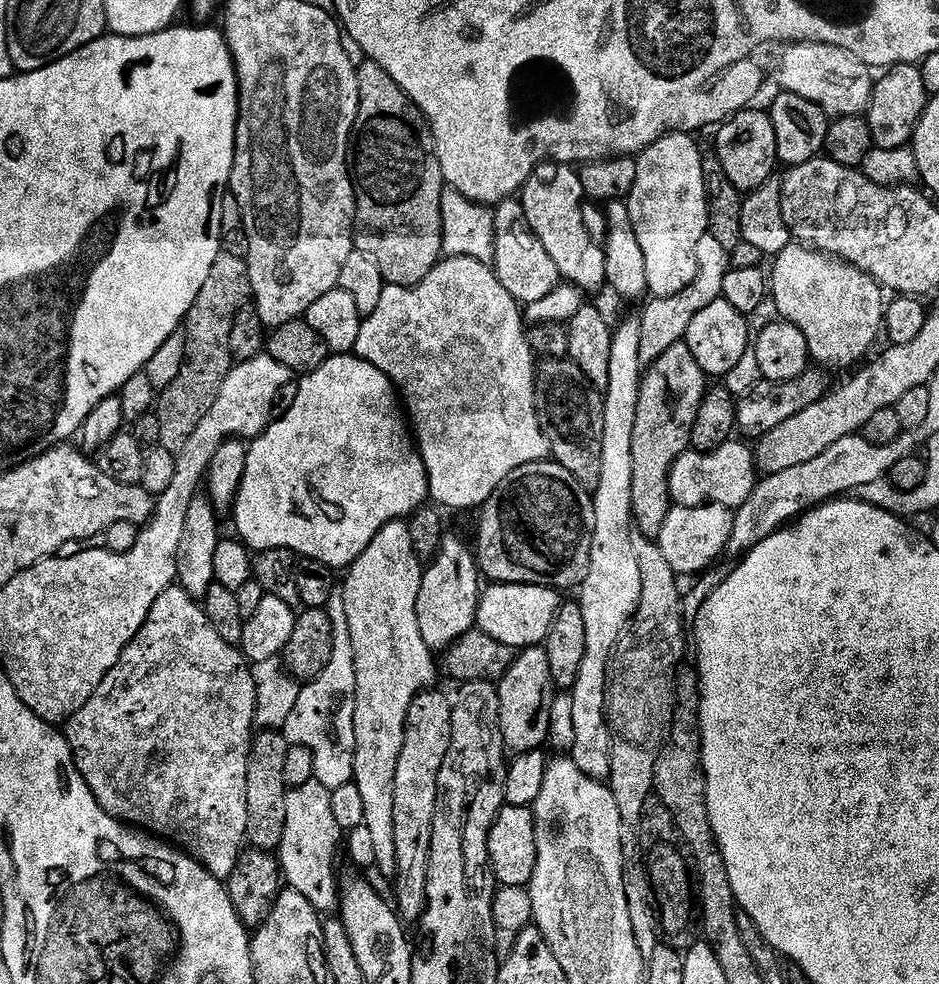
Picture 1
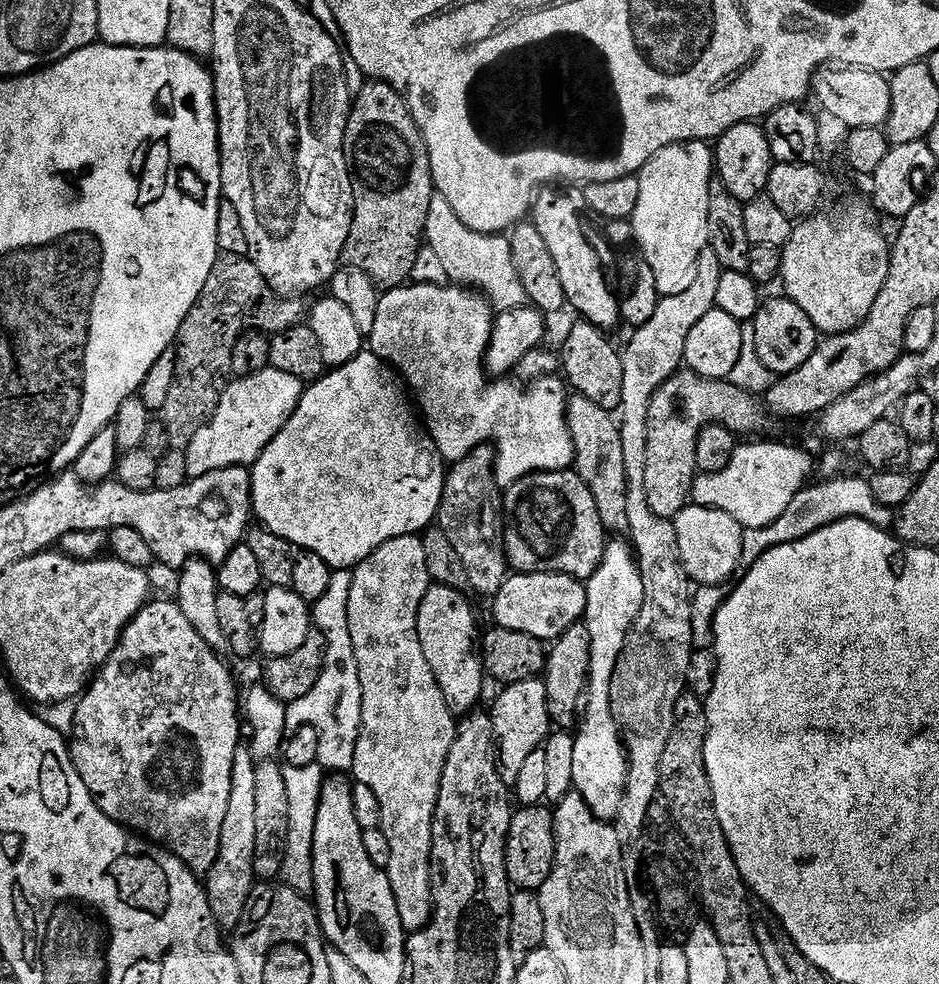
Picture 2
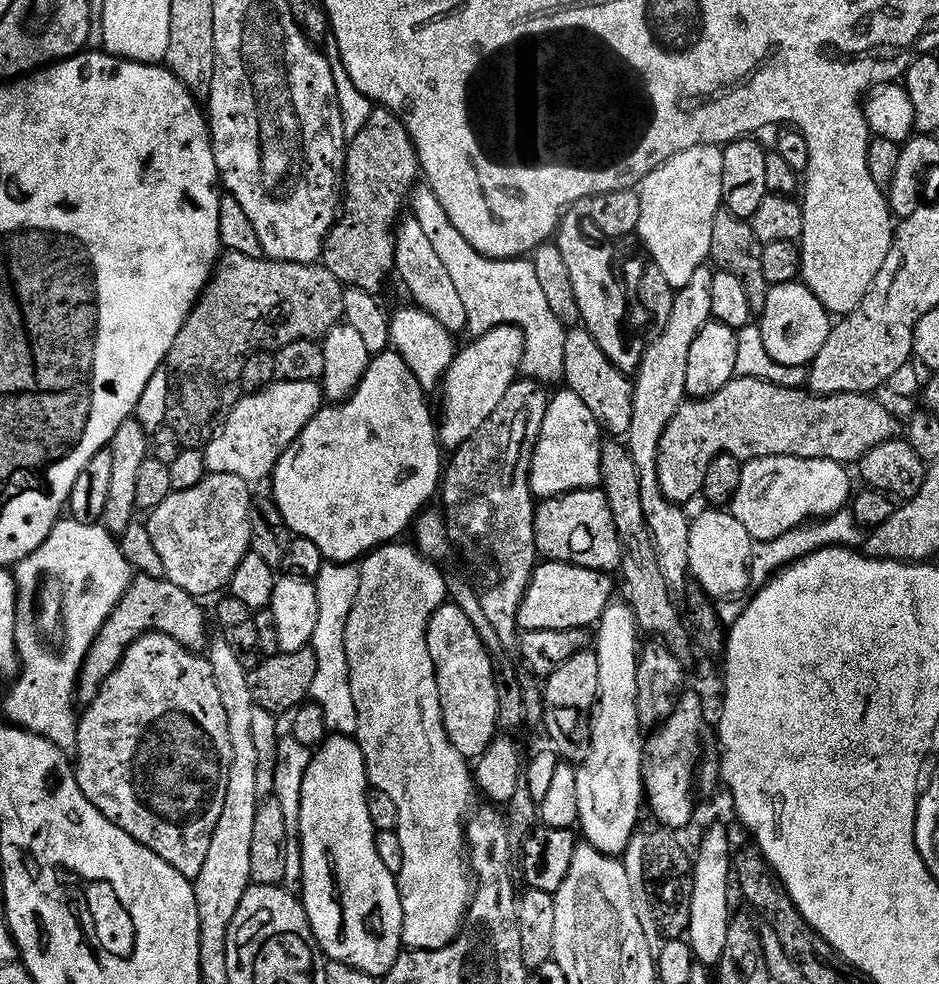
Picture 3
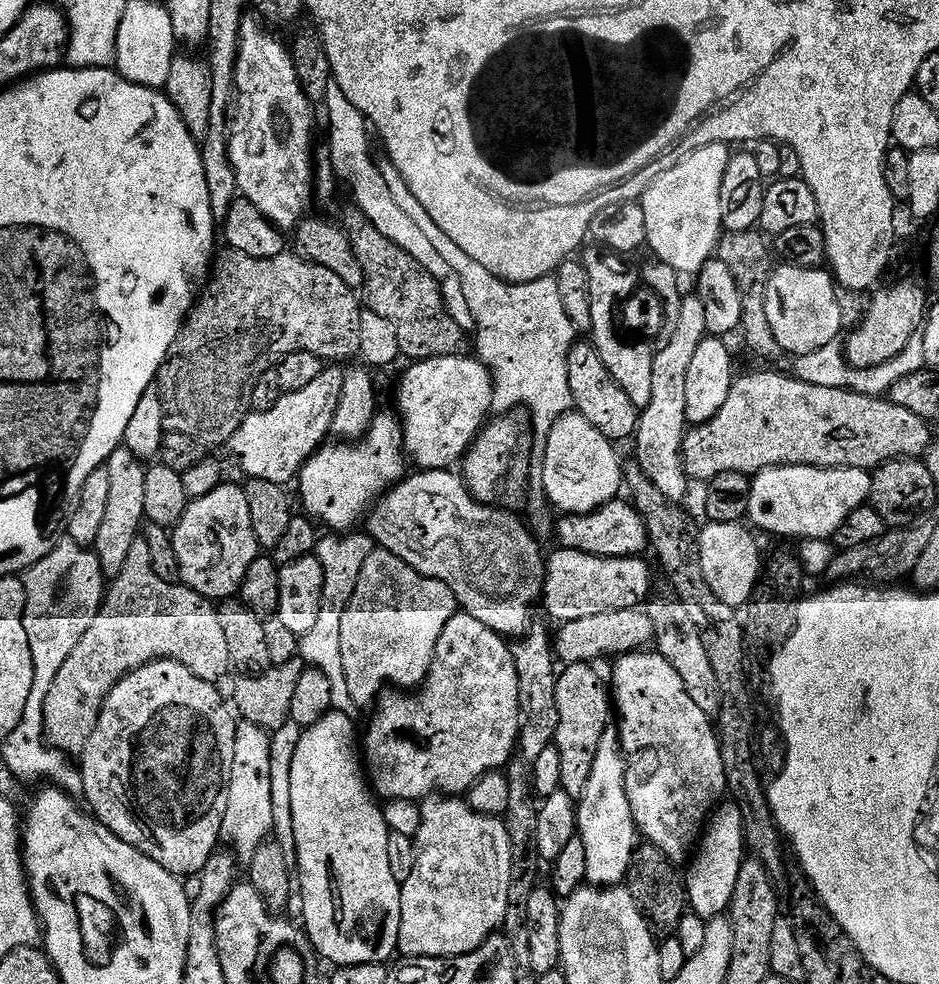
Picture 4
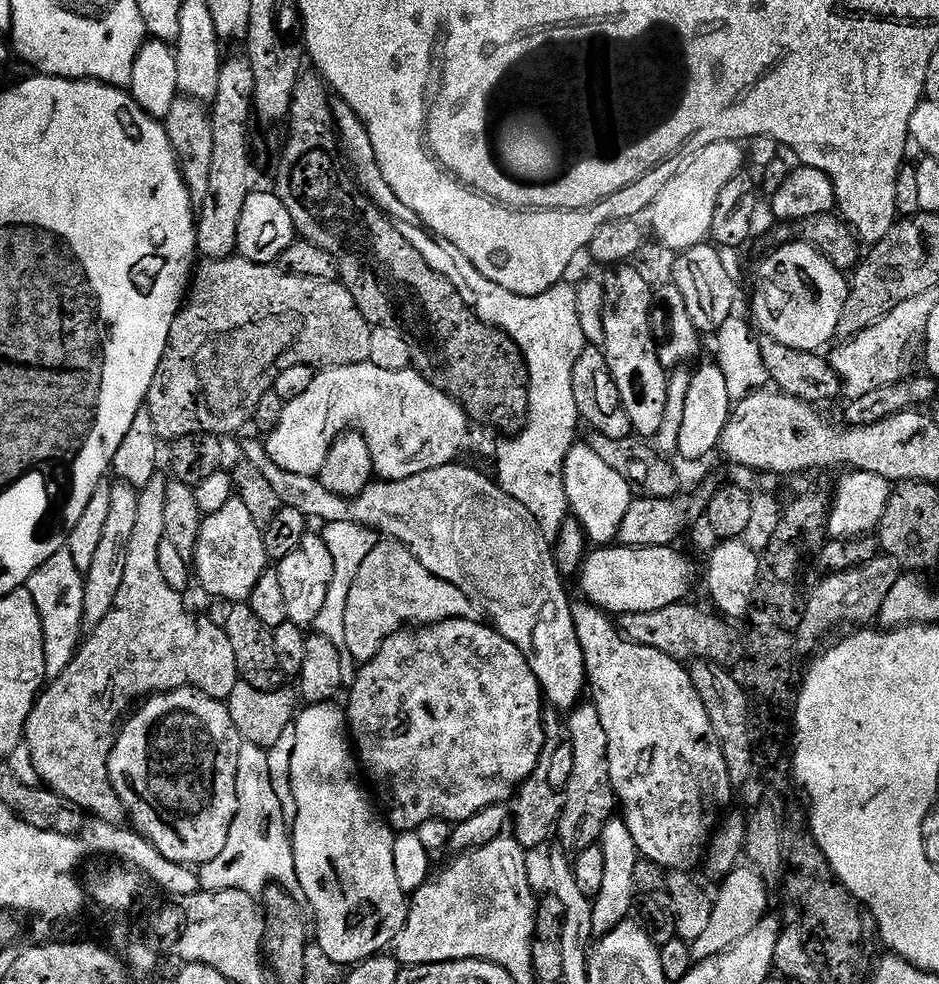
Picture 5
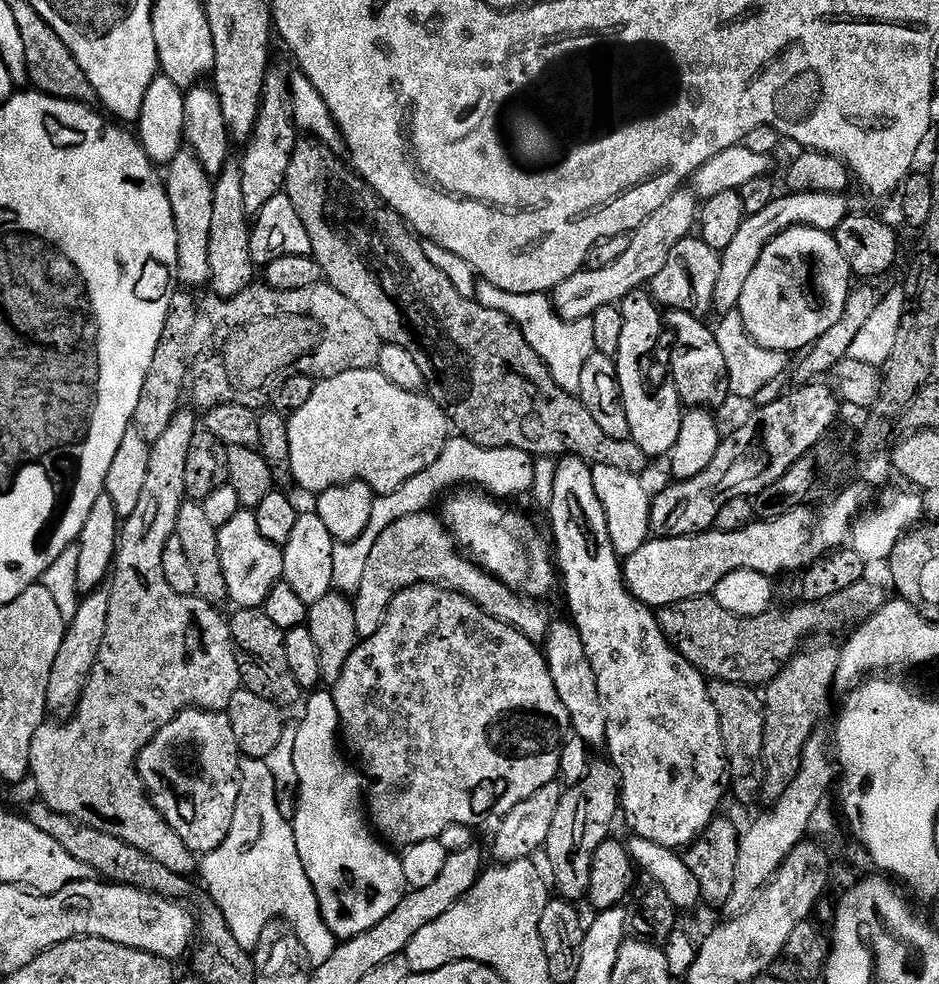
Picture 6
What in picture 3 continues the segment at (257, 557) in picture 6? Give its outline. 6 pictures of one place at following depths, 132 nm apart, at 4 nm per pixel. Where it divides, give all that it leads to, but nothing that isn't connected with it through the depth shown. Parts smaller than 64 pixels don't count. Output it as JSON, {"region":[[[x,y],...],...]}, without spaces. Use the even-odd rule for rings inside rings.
{"region":[[[211,473],[204,477],[194,490],[171,492],[162,502],[162,506],[147,513],[146,523],[150,530],[150,538],[154,541],[154,550],[162,557],[164,575],[174,586],[186,590],[197,598],[212,596],[215,592],[223,593],[234,578],[234,570],[238,570],[238,562],[247,556],[251,547],[250,510],[254,493],[251,492],[249,481],[238,478],[234,474]]]}

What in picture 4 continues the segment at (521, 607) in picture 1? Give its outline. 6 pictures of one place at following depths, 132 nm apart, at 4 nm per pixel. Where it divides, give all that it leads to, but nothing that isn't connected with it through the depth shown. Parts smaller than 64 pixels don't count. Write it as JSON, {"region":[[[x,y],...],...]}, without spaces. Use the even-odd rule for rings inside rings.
{"region":[[[562,547],[555,551],[546,560],[542,605],[556,622],[587,618],[590,614],[606,614],[606,610],[634,608],[649,599],[652,572],[644,558],[587,556],[578,550]]]}

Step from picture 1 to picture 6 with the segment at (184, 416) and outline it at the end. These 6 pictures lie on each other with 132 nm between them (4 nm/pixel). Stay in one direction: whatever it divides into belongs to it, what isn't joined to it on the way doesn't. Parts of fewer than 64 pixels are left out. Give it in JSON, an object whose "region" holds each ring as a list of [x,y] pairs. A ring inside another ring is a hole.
{"region":[[[256,282],[237,296],[225,298],[207,294],[197,304],[193,296],[186,292],[189,291],[178,290],[171,299],[170,314],[167,315],[150,374],[143,383],[142,395],[135,411],[133,423],[143,433],[148,444],[162,438],[176,413],[181,411],[184,383],[191,372],[204,379],[196,384],[196,396],[200,399],[202,409],[209,410],[221,404],[243,401],[246,398],[243,396],[254,395],[259,388],[267,386],[268,380],[275,381],[292,369],[301,376],[310,376],[319,382],[343,372],[366,370],[378,365],[378,354],[382,347],[378,330],[374,330],[370,318],[366,318],[366,314],[362,314],[362,310],[358,310],[350,298],[338,294],[338,290],[334,290],[327,282],[315,284],[306,290],[289,292],[279,292],[263,282]]]}

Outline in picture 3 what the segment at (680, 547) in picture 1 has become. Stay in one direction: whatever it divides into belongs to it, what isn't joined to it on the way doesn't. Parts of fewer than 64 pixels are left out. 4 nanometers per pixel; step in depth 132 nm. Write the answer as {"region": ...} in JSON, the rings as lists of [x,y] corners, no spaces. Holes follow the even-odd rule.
{"region":[[[708,510],[700,517],[691,521],[690,530],[690,562],[688,567],[695,583],[712,598],[736,598],[740,592],[749,591],[750,588],[750,565],[752,563],[752,536],[746,534],[746,526],[742,526],[738,521],[724,510]]]}

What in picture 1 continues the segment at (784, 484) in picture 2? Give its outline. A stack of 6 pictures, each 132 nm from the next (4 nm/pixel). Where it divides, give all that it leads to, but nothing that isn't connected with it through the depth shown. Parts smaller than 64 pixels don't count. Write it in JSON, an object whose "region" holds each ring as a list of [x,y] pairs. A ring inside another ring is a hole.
{"region":[[[729,442],[713,452],[684,452],[672,464],[668,481],[672,491],[672,503],[677,508],[701,508],[703,504],[721,504],[723,508],[737,510],[747,502],[756,488],[758,469],[749,445]]]}

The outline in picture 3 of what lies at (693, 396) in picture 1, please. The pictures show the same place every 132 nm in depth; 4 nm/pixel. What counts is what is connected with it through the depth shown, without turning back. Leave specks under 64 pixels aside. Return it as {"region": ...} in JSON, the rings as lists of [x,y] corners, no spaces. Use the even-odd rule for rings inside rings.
{"region":[[[733,378],[726,387],[718,390],[712,396],[689,399],[677,410],[674,418],[670,418],[670,426],[666,426],[666,434],[662,434],[662,442],[658,450],[658,486],[662,486],[662,494],[666,494],[666,498],[672,504],[688,506],[688,503],[695,496],[699,497],[703,493],[706,470],[710,470],[710,462],[714,462],[714,458],[725,454],[738,458],[741,462],[761,460],[762,458],[770,458],[771,456],[793,456],[799,460],[833,460],[845,466],[855,465],[870,450],[874,450],[874,446],[880,446],[897,435],[896,420],[888,413],[887,406],[879,404],[878,401],[872,399],[876,398],[858,392],[843,392],[842,394],[834,394],[833,396],[818,396],[808,390],[783,388],[782,386],[774,386],[770,382],[762,382],[754,378]]]}

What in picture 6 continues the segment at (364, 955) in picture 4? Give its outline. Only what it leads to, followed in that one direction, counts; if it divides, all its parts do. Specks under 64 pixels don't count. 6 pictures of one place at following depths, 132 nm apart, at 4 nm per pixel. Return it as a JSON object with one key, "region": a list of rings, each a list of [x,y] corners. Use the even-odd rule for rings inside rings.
{"region":[[[316,690],[309,696],[312,697],[309,698],[308,705],[307,700],[303,705],[304,717],[300,724],[295,725],[294,770],[298,770],[300,790],[294,797],[296,820],[294,816],[291,826],[302,866],[316,891],[322,918],[337,941],[343,942],[358,934],[366,934],[370,926],[378,926],[378,922],[382,922],[382,918],[386,918],[386,914],[390,914],[390,910],[402,902],[408,883],[402,870],[401,857],[387,843],[382,842],[381,837],[370,827],[366,815],[366,788],[361,773],[342,751],[338,706],[334,706],[331,691]]]}

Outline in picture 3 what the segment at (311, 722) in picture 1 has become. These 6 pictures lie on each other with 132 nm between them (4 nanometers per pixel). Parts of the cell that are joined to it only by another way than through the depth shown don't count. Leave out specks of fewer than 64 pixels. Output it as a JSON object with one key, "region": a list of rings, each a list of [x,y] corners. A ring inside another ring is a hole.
{"region":[[[325,563],[315,578],[318,594],[318,626],[314,626],[314,638],[310,647],[318,658],[318,674],[314,677],[311,699],[326,714],[329,733],[355,737],[358,730],[358,710],[354,706],[354,694],[350,694],[350,666],[346,658],[346,622],[350,610],[354,610],[354,598],[358,598],[360,569],[355,563]]]}

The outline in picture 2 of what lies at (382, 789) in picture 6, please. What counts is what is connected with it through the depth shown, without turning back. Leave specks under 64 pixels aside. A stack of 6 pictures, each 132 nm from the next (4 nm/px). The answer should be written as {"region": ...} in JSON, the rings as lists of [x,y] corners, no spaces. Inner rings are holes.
{"region":[[[429,587],[426,598],[422,598],[416,623],[418,642],[422,642],[422,654],[426,654],[426,662],[430,662],[430,670],[434,670],[442,698],[446,698],[448,708],[454,714],[467,714],[479,705],[476,703],[484,692],[484,680],[486,681],[482,652],[478,647],[478,632],[476,636],[476,612],[466,597],[464,592],[453,588]]]}

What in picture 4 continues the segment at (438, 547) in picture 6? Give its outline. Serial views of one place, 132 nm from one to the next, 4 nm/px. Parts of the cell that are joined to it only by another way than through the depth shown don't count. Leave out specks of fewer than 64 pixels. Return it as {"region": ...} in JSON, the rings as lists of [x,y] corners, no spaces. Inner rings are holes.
{"region":[[[374,550],[358,574],[354,598],[342,614],[342,667],[346,669],[346,686],[357,709],[371,709],[378,697],[391,685],[396,690],[416,690],[424,683],[446,622],[458,611],[456,595],[446,582],[438,582],[414,570],[402,558],[383,550]]]}

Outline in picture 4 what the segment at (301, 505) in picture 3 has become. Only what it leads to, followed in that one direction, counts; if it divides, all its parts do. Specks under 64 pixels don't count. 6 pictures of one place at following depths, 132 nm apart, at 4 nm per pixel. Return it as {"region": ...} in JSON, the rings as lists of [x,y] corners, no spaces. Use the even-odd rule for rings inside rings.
{"region":[[[384,410],[377,411],[372,429],[363,438],[352,443],[325,443],[300,469],[298,485],[303,511],[333,533],[351,533],[359,525],[356,523],[359,520],[361,523],[372,511],[376,501],[404,479],[404,464],[404,431],[399,419],[393,413],[391,416]]]}

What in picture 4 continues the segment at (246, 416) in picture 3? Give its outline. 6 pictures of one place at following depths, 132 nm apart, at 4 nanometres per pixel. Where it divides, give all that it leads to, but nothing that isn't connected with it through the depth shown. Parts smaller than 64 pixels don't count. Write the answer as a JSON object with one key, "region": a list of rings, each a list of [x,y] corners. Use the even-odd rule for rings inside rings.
{"region":[[[325,367],[324,372],[310,382],[310,386],[297,392],[285,392],[276,406],[265,413],[253,411],[242,426],[238,426],[232,435],[230,449],[245,477],[285,486],[299,477],[300,469],[329,439],[334,410],[338,410],[344,385],[344,372],[336,368],[339,367]]]}

